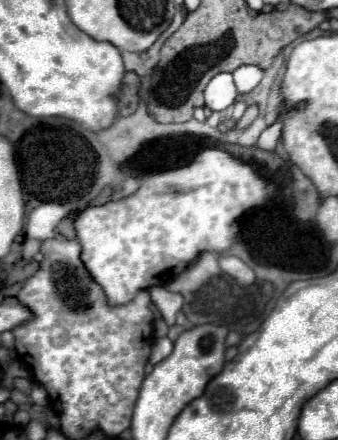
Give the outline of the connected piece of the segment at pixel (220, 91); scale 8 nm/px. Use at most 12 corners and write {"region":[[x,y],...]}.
{"region":[[232,73],[214,75],[204,91],[206,107],[226,111],[238,91]]}

